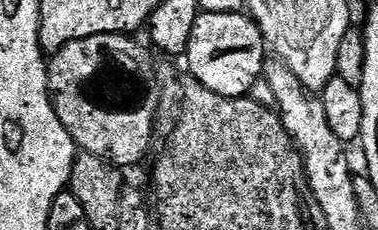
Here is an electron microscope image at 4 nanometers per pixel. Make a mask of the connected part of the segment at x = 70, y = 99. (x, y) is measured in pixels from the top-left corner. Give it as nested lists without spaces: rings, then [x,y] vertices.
[[[96,35],[83,37],[63,45],[48,60],[49,97],[53,108],[63,121],[63,129],[84,154],[106,159],[115,167],[128,169],[145,159],[153,143],[153,126],[157,123],[157,111],[162,110],[162,87],[158,83],[158,68],[149,56],[148,46],[140,47],[136,38],[129,35]]]

